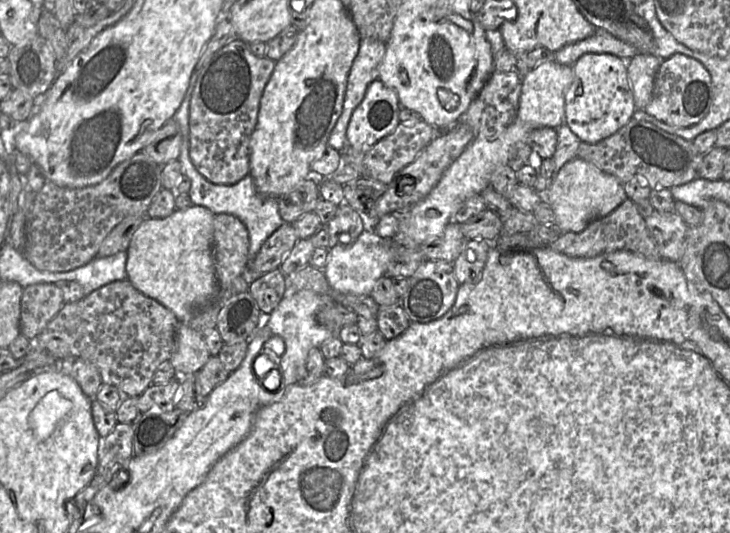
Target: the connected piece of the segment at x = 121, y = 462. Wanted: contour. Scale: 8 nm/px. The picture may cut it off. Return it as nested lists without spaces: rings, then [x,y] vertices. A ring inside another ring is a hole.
[[[117,423],[113,431],[101,438],[98,448],[97,474],[107,485],[116,472],[127,469],[133,457],[133,425]]]

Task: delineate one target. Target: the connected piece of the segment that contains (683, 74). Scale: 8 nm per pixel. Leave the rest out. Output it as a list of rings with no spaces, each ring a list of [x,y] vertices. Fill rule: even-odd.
[[[674,54],[663,60],[657,72],[652,98],[646,113],[673,126],[689,127],[700,122],[712,103],[712,83],[708,70],[698,60]]]

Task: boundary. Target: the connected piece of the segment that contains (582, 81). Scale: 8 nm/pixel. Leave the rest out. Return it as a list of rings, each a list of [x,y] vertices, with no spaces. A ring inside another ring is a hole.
[[[587,53],[572,69],[574,79],[565,95],[565,123],[582,142],[596,144],[625,126],[637,110],[627,63],[613,54]]]

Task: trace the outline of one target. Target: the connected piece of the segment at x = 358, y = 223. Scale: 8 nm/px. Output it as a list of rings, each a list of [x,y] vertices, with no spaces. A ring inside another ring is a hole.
[[[341,203],[325,227],[330,236],[330,247],[337,243],[351,245],[364,231],[364,217],[347,203]]]

